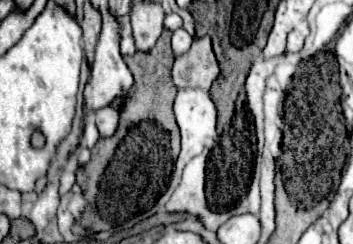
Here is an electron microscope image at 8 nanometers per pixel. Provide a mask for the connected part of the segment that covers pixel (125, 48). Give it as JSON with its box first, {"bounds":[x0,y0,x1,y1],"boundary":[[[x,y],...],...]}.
{"bounds":[120,23,136,55],"boundary":[[[126,23],[124,29],[122,29],[120,53],[122,53],[122,55],[134,55],[134,53],[136,53],[136,45],[134,45],[134,39],[132,39],[132,29],[130,29],[128,23]]]}

